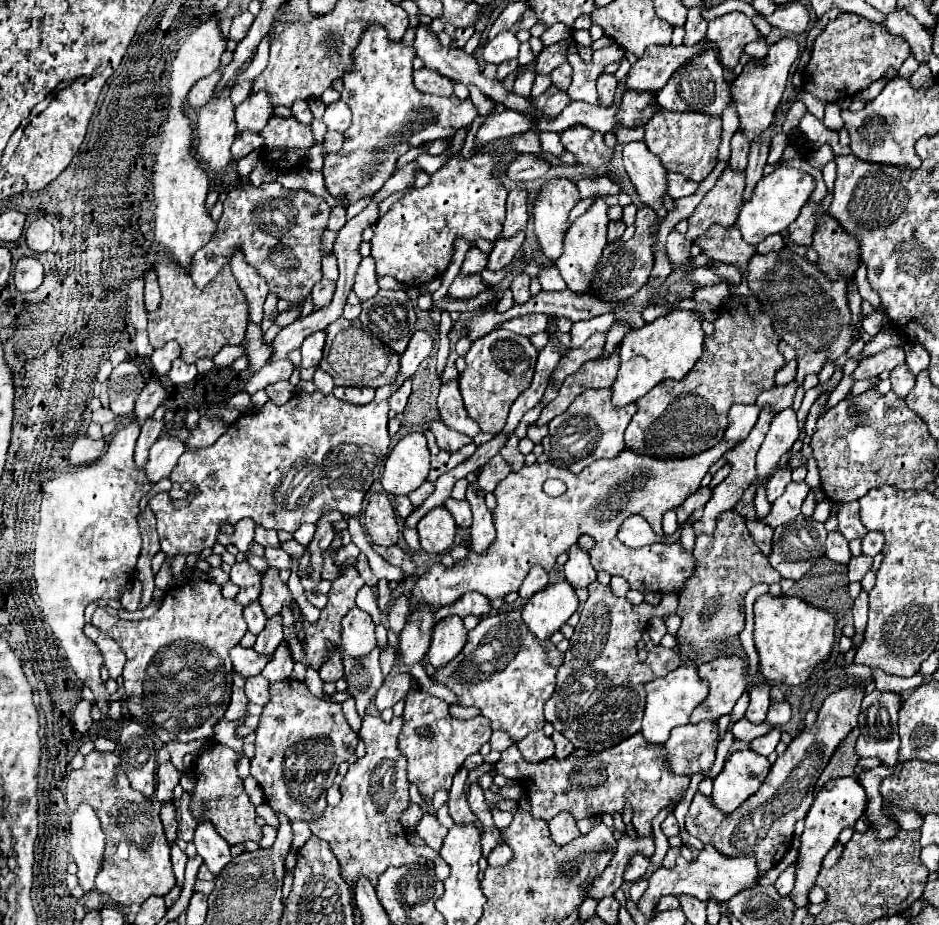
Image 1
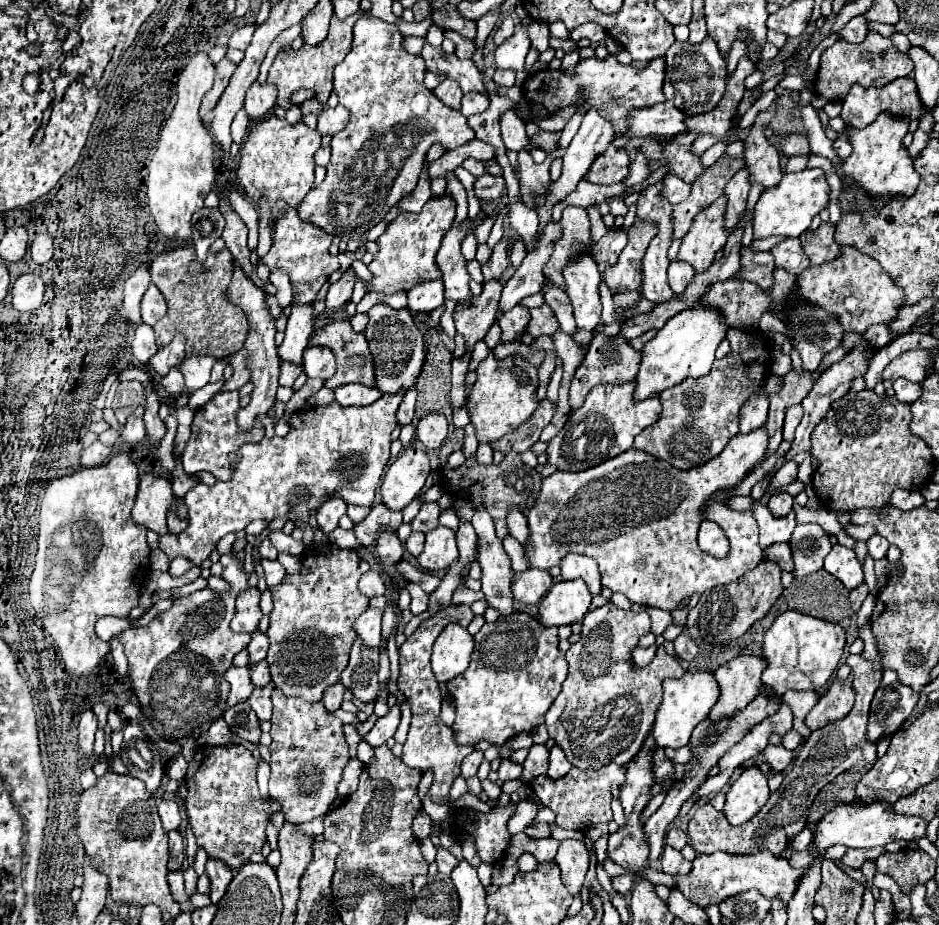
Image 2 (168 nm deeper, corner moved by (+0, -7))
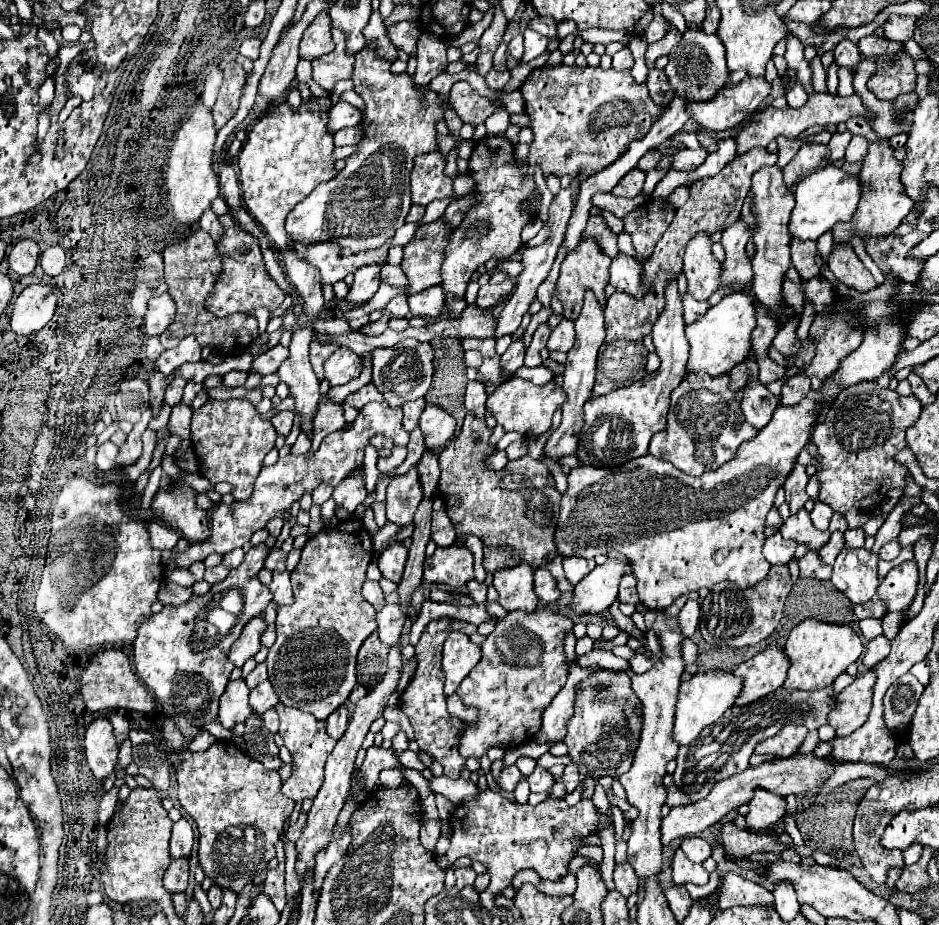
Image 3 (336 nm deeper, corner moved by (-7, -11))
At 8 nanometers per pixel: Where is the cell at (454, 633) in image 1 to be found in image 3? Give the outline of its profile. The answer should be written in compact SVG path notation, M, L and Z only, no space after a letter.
M450 632L444 642L442 668L446 674L444 694L450 696L456 692L460 682L470 674L470 670L480 662L480 648L470 642L462 632Z

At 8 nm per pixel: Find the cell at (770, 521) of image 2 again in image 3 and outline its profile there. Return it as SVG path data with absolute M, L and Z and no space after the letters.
M780 532L766 538L764 544L764 556L770 564L788 564L794 558L794 550L796 550L796 542L784 540Z

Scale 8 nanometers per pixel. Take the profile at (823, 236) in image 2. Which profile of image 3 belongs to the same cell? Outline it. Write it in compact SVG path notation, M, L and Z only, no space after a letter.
M850 244L832 248L830 260L828 260L828 268L832 270L832 274L842 284L846 284L848 288L854 288L858 292L868 292L868 290L874 290L878 286L876 280L872 278L872 274L858 260L858 256L850 248Z

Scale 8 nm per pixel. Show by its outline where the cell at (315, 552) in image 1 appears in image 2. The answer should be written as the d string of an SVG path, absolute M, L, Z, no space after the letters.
M331 498L317 510L317 522L323 534L329 534L331 530L337 528L337 522L345 514L345 508L347 504L341 498Z

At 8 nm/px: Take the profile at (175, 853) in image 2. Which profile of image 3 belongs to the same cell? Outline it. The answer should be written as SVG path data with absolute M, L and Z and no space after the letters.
M188 858L172 860L164 874L164 886L168 892L184 892L188 886Z

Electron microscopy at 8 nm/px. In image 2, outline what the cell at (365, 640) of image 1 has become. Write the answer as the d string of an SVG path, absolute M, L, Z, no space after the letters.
M375 608L365 610L353 624L353 630L365 646L379 648L381 644L381 612Z

